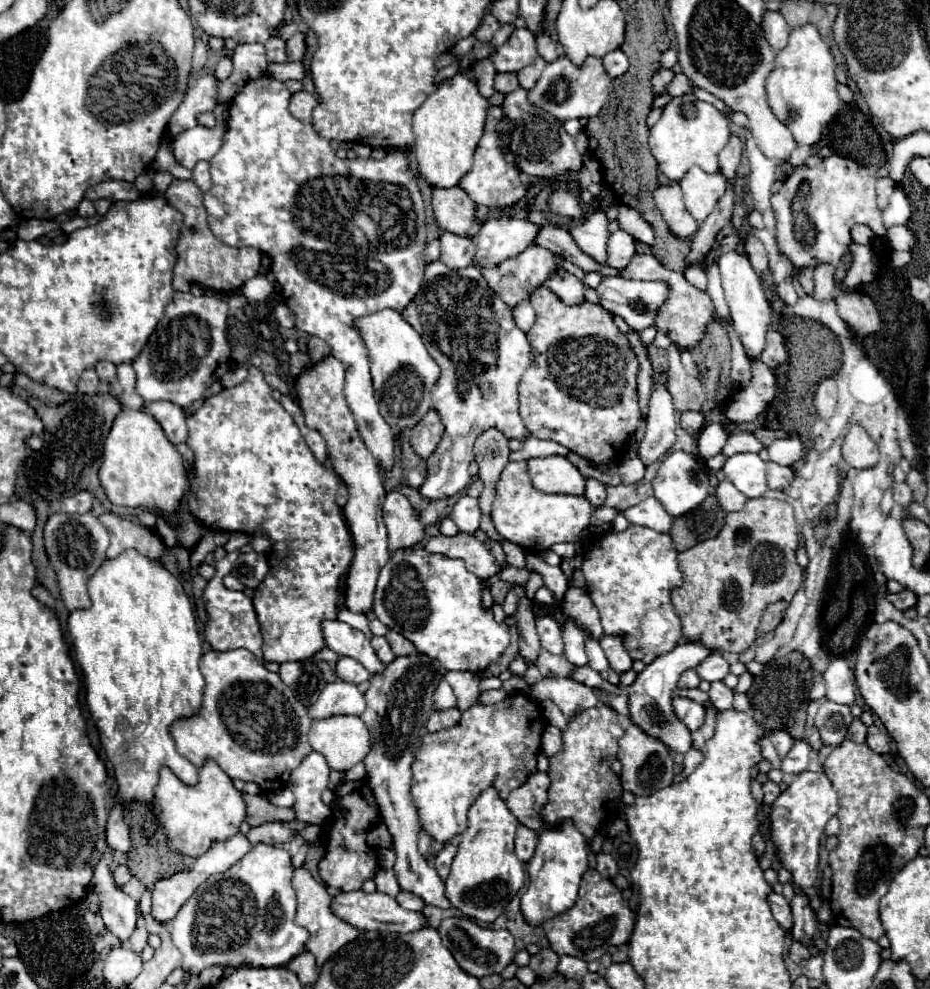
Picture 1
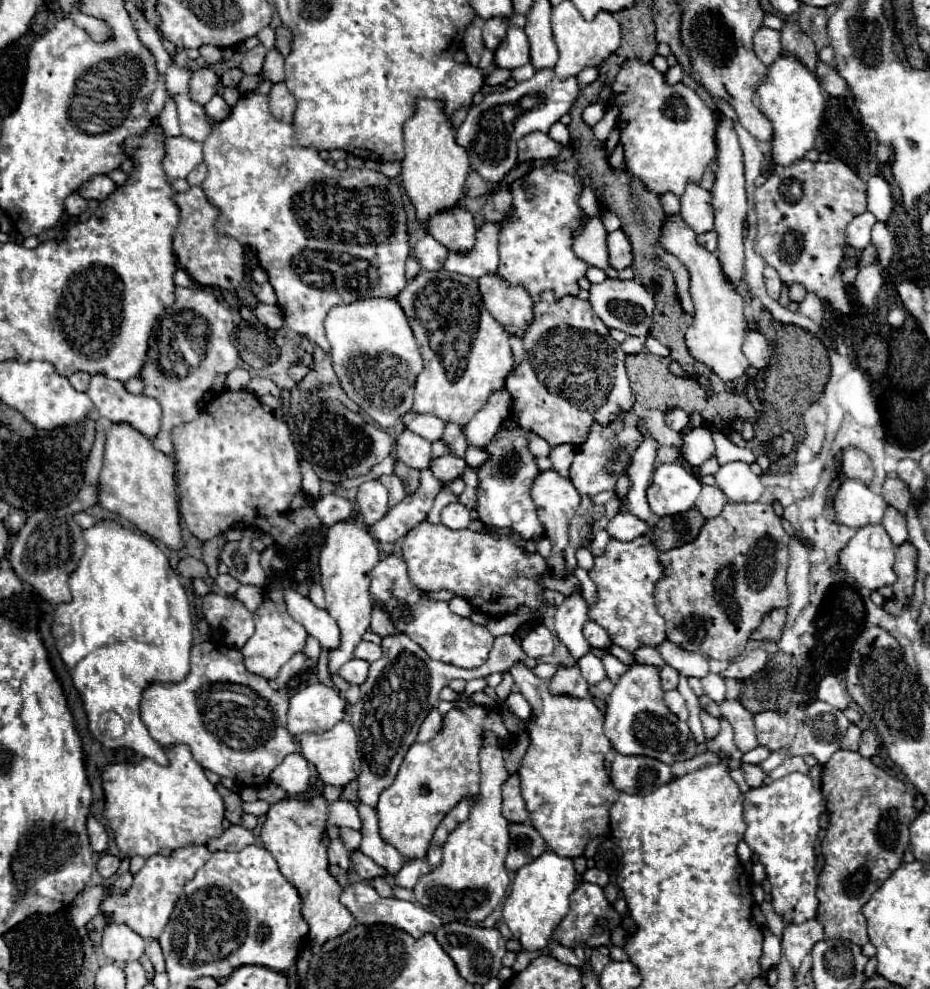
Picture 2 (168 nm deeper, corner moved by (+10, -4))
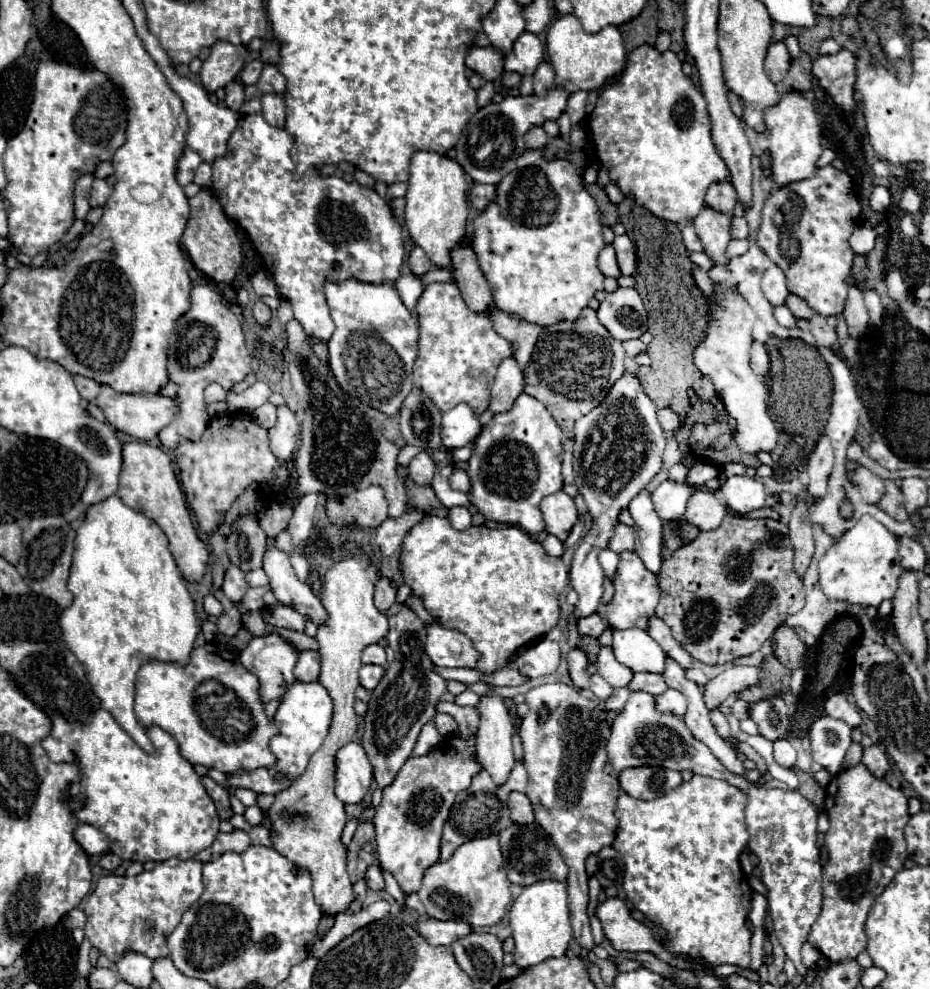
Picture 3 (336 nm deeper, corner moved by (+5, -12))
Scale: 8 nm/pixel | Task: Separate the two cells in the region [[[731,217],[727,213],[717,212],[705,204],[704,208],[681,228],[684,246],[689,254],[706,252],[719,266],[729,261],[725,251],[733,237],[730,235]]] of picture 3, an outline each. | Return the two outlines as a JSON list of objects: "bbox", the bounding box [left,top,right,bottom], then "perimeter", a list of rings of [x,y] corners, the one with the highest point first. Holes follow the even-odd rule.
[{"bbox":[691,204,733,266],"perimeter":[[[705,204],[704,208],[691,220],[704,252],[719,266],[729,261],[725,251],[733,237],[730,235],[731,217],[727,213],[717,212],[716,209]]]},{"bbox":[681,221,704,254],"perimeter":[[[689,221],[684,223],[681,228],[681,233],[684,246],[686,246],[689,254],[704,252],[704,246],[702,246],[700,238],[698,238],[698,234],[696,234],[696,230],[694,229],[692,222]]]}]

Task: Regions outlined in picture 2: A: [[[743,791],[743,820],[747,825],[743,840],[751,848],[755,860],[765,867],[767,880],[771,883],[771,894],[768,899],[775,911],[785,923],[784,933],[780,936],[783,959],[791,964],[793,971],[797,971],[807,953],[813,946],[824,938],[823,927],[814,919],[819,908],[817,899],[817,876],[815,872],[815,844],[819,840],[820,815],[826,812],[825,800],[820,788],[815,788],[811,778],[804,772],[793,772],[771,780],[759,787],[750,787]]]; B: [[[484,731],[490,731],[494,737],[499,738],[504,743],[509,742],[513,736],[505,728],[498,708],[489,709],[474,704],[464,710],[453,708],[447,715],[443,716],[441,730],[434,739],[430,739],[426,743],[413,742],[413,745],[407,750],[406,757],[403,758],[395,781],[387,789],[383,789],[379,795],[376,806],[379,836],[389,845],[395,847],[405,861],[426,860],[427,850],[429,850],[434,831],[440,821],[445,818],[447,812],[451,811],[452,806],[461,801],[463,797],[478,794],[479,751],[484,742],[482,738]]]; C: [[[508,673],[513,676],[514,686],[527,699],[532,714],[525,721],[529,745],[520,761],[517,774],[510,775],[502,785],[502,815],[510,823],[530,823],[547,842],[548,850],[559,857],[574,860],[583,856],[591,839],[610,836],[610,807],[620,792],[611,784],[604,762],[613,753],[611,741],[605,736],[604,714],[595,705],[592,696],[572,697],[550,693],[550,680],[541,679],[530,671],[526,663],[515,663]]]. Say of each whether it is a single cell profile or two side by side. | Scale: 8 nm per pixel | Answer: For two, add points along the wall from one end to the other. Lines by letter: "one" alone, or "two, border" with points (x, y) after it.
A: two, border (813, 918), (800, 923), (785, 925)
B: one
C: two, border (517, 773), (521, 796), (530, 819)

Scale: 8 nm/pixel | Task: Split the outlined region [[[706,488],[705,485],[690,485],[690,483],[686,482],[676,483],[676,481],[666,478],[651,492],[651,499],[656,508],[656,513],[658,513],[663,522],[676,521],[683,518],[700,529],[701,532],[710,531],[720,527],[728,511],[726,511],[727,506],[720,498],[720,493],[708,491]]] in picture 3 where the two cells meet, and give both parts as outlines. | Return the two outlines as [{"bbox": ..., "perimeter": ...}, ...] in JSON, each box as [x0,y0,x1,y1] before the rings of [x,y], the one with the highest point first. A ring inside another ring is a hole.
[{"bbox":[651,478,707,522],"perimeter":[[[666,478],[651,492],[651,499],[656,513],[663,522],[680,520],[686,512],[688,501],[693,494],[700,490],[707,491],[705,485],[690,485],[690,483],[676,483]]]},{"bbox":[683,490,728,532],"perimeter":[[[700,490],[688,501],[683,519],[692,523],[701,532],[718,529],[728,513],[726,508],[720,493]]]}]

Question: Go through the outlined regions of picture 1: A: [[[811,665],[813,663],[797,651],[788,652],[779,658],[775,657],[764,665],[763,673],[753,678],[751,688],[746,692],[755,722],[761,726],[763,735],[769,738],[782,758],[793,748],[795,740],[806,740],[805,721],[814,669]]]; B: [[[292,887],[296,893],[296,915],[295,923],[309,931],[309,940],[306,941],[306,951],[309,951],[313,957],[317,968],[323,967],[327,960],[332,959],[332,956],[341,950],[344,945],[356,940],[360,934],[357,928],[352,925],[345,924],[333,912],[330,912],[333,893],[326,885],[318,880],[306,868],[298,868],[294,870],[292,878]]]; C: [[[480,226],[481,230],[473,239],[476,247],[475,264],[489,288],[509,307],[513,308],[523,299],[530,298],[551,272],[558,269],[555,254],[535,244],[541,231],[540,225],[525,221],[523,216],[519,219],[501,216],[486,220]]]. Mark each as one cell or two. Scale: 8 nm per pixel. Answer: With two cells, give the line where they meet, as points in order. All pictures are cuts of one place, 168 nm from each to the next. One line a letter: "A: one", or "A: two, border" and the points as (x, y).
A: two, border (764, 735), (771, 731), (785, 731), (794, 740)
B: one
C: two, border (534, 244), (531, 243), (516, 255), (510, 256), (493, 266), (478, 266)

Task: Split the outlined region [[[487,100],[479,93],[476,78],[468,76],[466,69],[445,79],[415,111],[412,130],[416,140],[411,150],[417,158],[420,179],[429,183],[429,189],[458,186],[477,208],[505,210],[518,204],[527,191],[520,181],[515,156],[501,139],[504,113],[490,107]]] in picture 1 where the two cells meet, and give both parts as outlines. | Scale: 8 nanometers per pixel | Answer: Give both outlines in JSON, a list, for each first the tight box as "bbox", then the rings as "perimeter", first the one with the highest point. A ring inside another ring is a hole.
[{"bbox":[411,69,490,187],"perimeter":[[[461,69],[436,86],[423,105],[415,111],[412,130],[416,140],[411,150],[418,163],[420,179],[432,187],[456,187],[473,167],[475,149],[484,133],[490,103],[479,93],[478,81]]]},{"bbox":[458,107,527,210],"perimeter":[[[498,107],[488,109],[484,133],[474,152],[473,167],[458,183],[458,187],[465,190],[477,208],[488,207],[489,209],[505,210],[506,207],[518,204],[527,193],[520,181],[520,170],[518,170],[515,156],[501,139],[504,123],[502,109]]]}]

